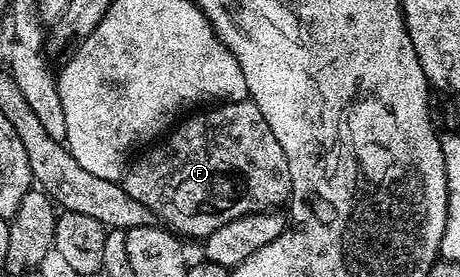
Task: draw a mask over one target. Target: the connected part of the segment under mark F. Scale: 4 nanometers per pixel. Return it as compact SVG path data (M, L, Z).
M249 99L219 103L184 116L162 140L140 152L128 164L121 184L126 193L137 199L137 203L145 203L145 207L149 207L149 211L153 211L166 228L183 239L206 239L213 231L217 231L217 227L241 215L278 210L279 204L282 201L284 204L291 196L289 163L285 159L285 151L281 151L281 143L277 143L273 131L269 131L265 115L261 115L261 111L257 111Z

